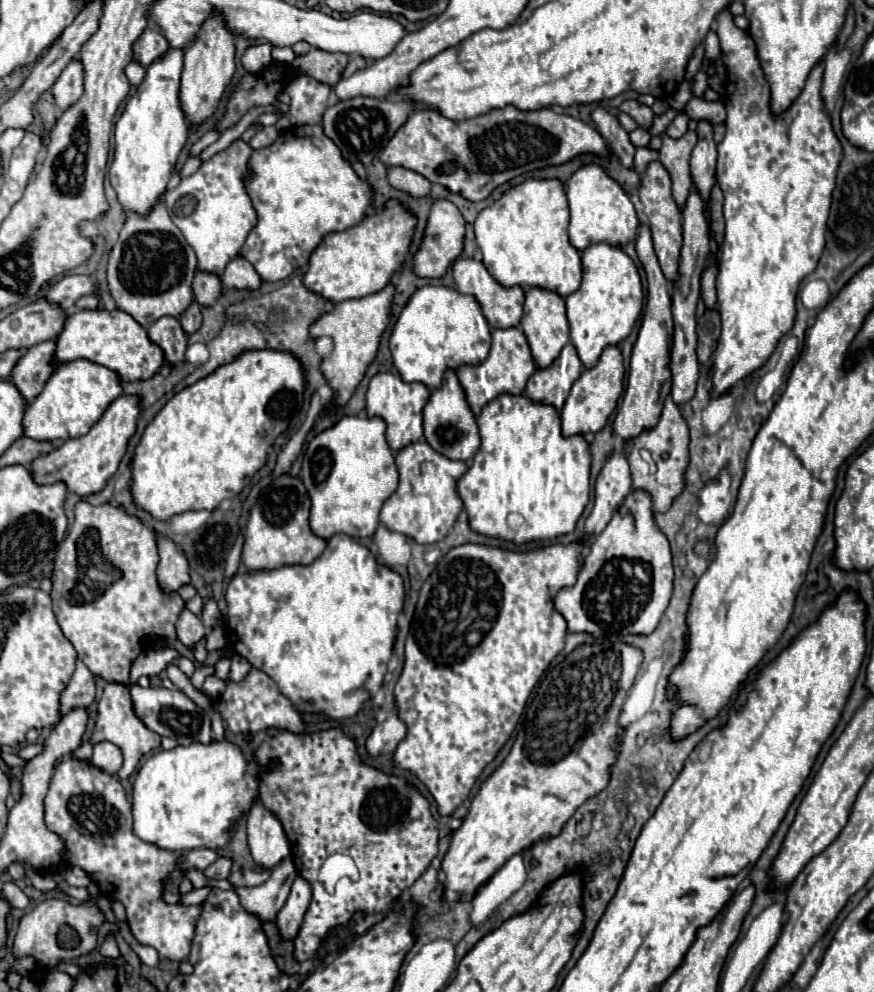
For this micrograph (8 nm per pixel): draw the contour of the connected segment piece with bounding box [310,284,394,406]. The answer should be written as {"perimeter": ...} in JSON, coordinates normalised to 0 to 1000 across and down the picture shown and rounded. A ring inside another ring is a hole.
{"perimeter":[[[446,286],[439,292],[423,296],[419,300],[394,302],[384,306],[384,313],[380,317],[373,317],[362,327],[357,327],[355,331],[357,341],[380,339],[382,343],[382,355],[375,361],[368,361],[368,377],[373,379],[375,387],[382,391],[382,401],[378,409],[394,409],[398,405],[398,401],[405,397],[407,389],[412,387],[421,367],[428,363],[435,339],[444,329],[449,296],[451,296],[451,288]]]}

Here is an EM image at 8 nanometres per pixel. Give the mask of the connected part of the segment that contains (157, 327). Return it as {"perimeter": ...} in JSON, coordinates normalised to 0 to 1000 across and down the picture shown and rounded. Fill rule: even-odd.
{"perimeter":[[[183,321],[169,329],[169,341],[185,351],[188,355],[188,369],[199,371],[211,363],[213,355],[213,337],[201,321]]]}

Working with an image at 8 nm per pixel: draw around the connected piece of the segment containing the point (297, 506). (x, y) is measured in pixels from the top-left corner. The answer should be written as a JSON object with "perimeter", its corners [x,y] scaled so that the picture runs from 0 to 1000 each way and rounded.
{"perimeter":[[[332,478],[316,480],[300,496],[295,506],[288,510],[279,534],[277,567],[284,575],[309,575],[325,569],[355,569],[364,563],[373,544],[362,540],[352,530],[355,500],[343,482]]]}

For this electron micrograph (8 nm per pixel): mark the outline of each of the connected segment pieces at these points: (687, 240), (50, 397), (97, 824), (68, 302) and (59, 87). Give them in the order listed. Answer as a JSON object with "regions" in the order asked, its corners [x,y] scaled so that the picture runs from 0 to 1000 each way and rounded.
{"regions":[[[[792,188],[787,202],[780,212],[783,218],[783,246],[778,258],[778,282],[771,286],[769,298],[769,317],[771,317],[771,349],[769,349],[769,403],[783,405],[792,403],[799,385],[799,361],[796,361],[796,304],[801,298],[801,280],[805,272],[808,256],[812,254],[812,238],[810,238],[810,222],[808,222],[808,204],[799,196],[796,188]]],[[[85,363],[69,367],[55,381],[48,395],[30,409],[25,423],[27,440],[41,446],[62,446],[96,440],[137,397],[137,383],[128,373],[103,363]]],[[[71,766],[50,804],[50,825],[55,837],[73,849],[71,867],[94,875],[112,893],[114,903],[142,911],[149,940],[162,954],[178,956],[183,966],[201,970],[215,966],[231,913],[188,909],[188,885],[204,875],[204,861],[162,849],[153,841],[151,810],[130,782],[98,766]]],[[[73,278],[62,286],[50,286],[48,298],[57,306],[66,306],[73,315],[85,315],[85,304],[98,296],[105,296],[108,286],[101,278]]],[[[87,58],[73,69],[73,73],[62,83],[59,95],[64,105],[71,111],[76,111],[76,107],[82,107],[94,97],[94,91],[96,91],[96,67]]]]}

